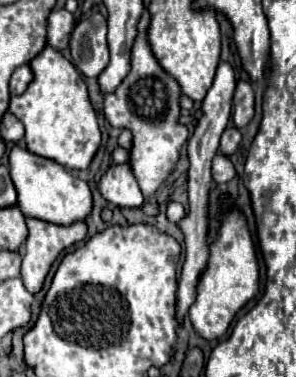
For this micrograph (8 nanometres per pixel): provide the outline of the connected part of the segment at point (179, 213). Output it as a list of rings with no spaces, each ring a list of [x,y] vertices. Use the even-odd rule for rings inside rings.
[[[171,202],[171,204],[167,204],[165,214],[167,214],[167,218],[169,218],[171,222],[175,222],[175,224],[177,224],[177,222],[185,216],[185,208],[183,208],[179,202]]]

